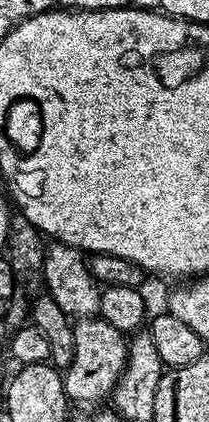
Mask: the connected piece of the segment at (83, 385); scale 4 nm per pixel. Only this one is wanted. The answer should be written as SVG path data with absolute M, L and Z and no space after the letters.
M91 316L89 318L79 318L77 321L73 323L74 328L74 359L72 360L72 364L67 368L64 372L64 385L66 387L66 397L69 399L71 403L74 402L98 402L94 404L102 404L102 402L111 397L114 393L114 386L118 383L118 378L121 377L123 370L126 367L126 355L127 355L127 345L128 345L128 338L127 335L121 334L116 328L112 326L108 322L108 320L102 318L101 316Z

